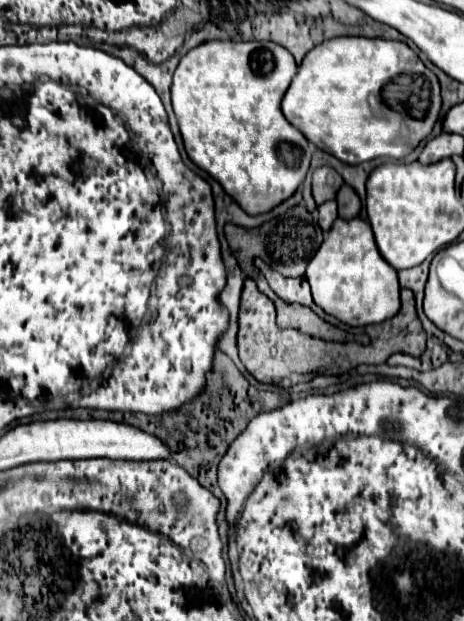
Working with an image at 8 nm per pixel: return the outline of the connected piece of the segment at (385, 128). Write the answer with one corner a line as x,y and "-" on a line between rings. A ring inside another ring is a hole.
334,37
312,51
306,53
298,73
294,75
284,99
282,111
284,117
298,129
302,135
312,141
318,149
334,155
342,163
358,165
376,157
392,157
402,159
410,155
422,139
426,139
438,119
442,107
438,77
420,61
420,57
404,43
404,41
386,41
386,39
370,39
370,37
-
396,85
390,93
390,115
388,111
380,117
372,111
368,103
370,93
380,93
382,87

